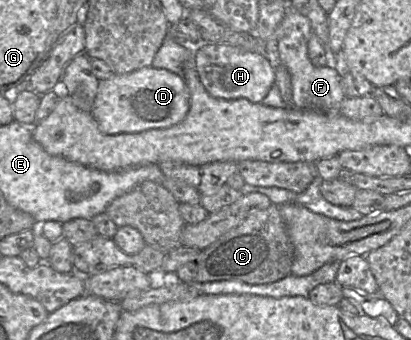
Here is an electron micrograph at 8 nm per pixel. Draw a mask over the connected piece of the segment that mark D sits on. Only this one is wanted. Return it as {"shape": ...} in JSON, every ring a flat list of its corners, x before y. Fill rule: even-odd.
{"shape":[[143,67,126,74,100,80,90,114,103,134,136,133,178,124,190,108,190,93,182,77,165,69]]}

